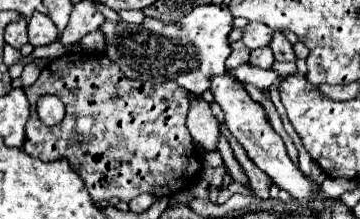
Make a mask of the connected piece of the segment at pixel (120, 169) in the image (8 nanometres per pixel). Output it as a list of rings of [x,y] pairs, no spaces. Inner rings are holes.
[[[67,53],[59,59],[53,59],[47,63],[47,67],[41,71],[35,85],[29,89],[25,87],[25,95],[31,103],[31,117],[27,121],[27,137],[23,151],[35,159],[41,161],[59,161],[67,159],[69,165],[81,173],[81,179],[85,181],[93,201],[107,201],[117,197],[119,201],[129,203],[133,197],[141,193],[151,193],[155,197],[171,197],[187,187],[199,177],[201,173],[201,157],[195,151],[193,139],[185,127],[185,117],[189,109],[187,91],[179,87],[175,81],[167,83],[141,83],[127,79],[121,69],[117,69],[117,63],[109,61],[105,53]],[[41,95],[55,95],[65,105],[65,119],[55,125],[47,127],[39,121],[35,113],[35,103]],[[83,119],[89,119],[91,127],[87,129],[89,139],[73,139],[81,137],[81,129],[77,127]]]

